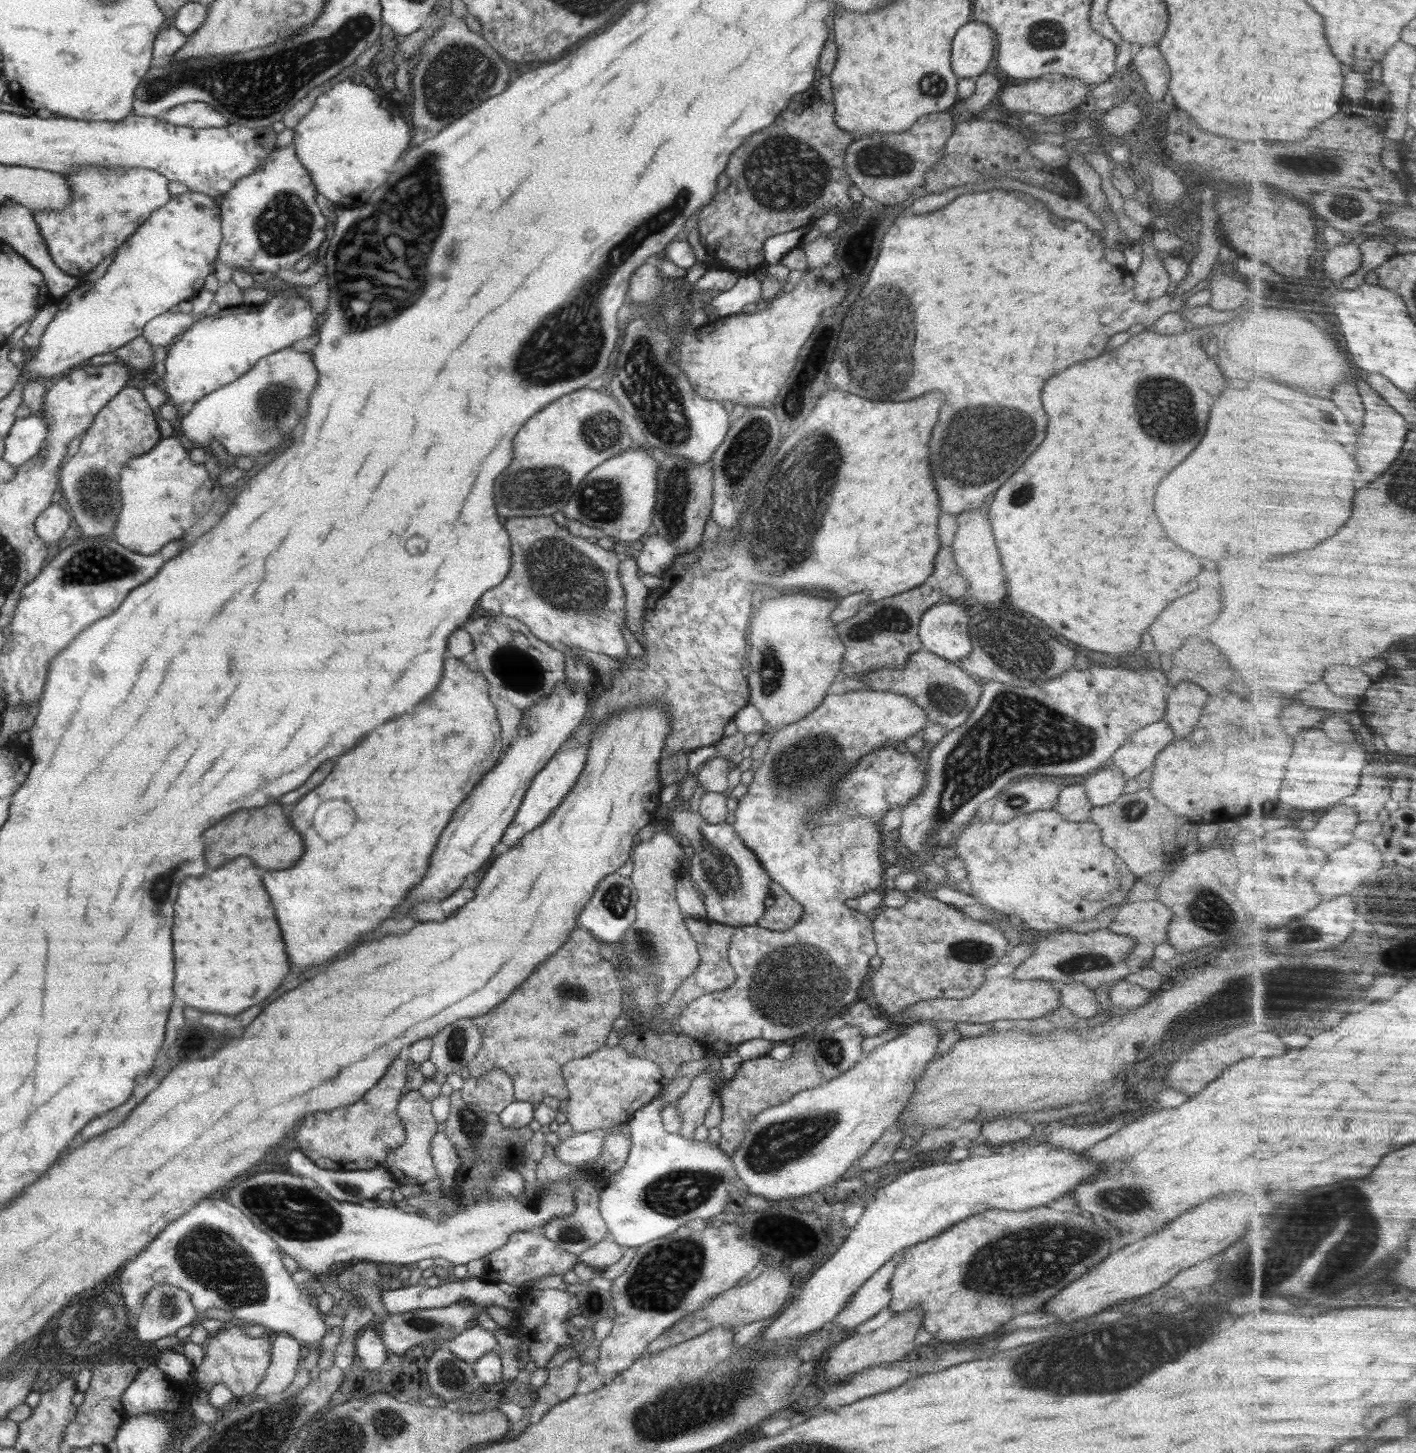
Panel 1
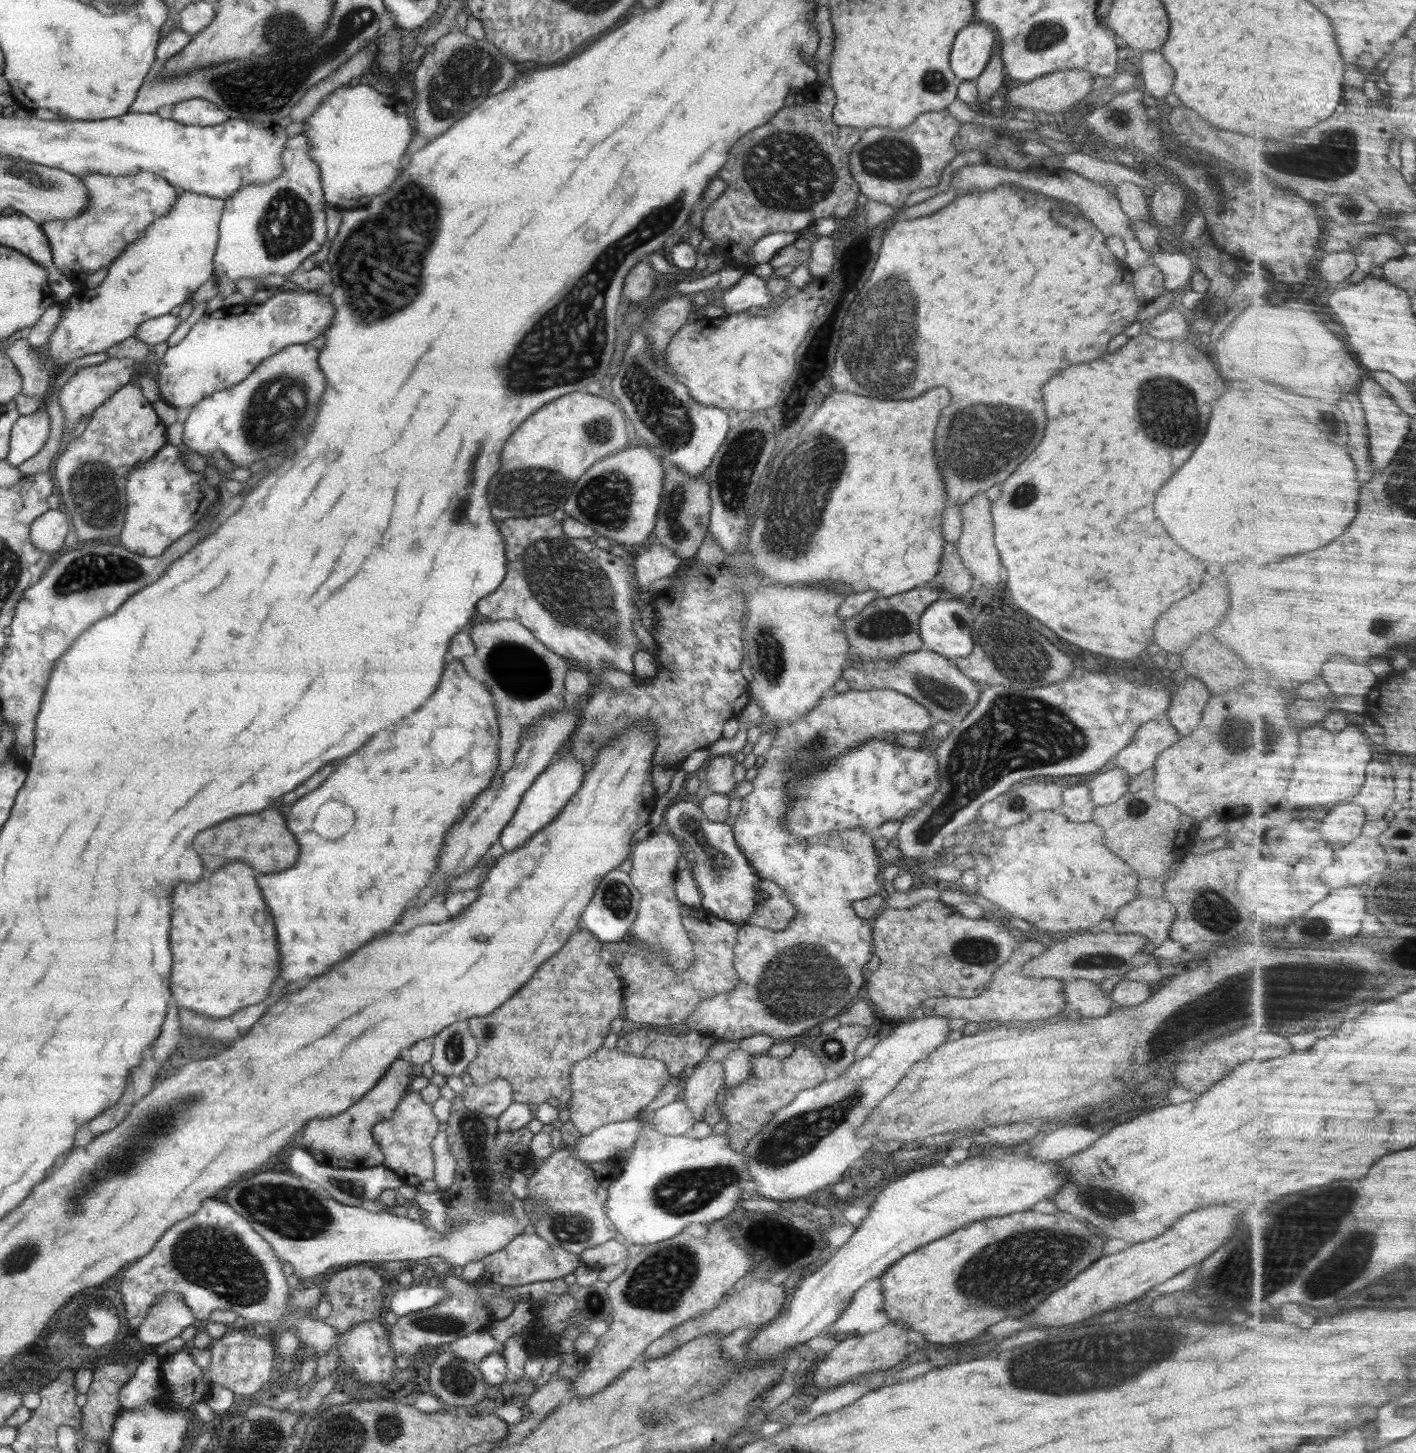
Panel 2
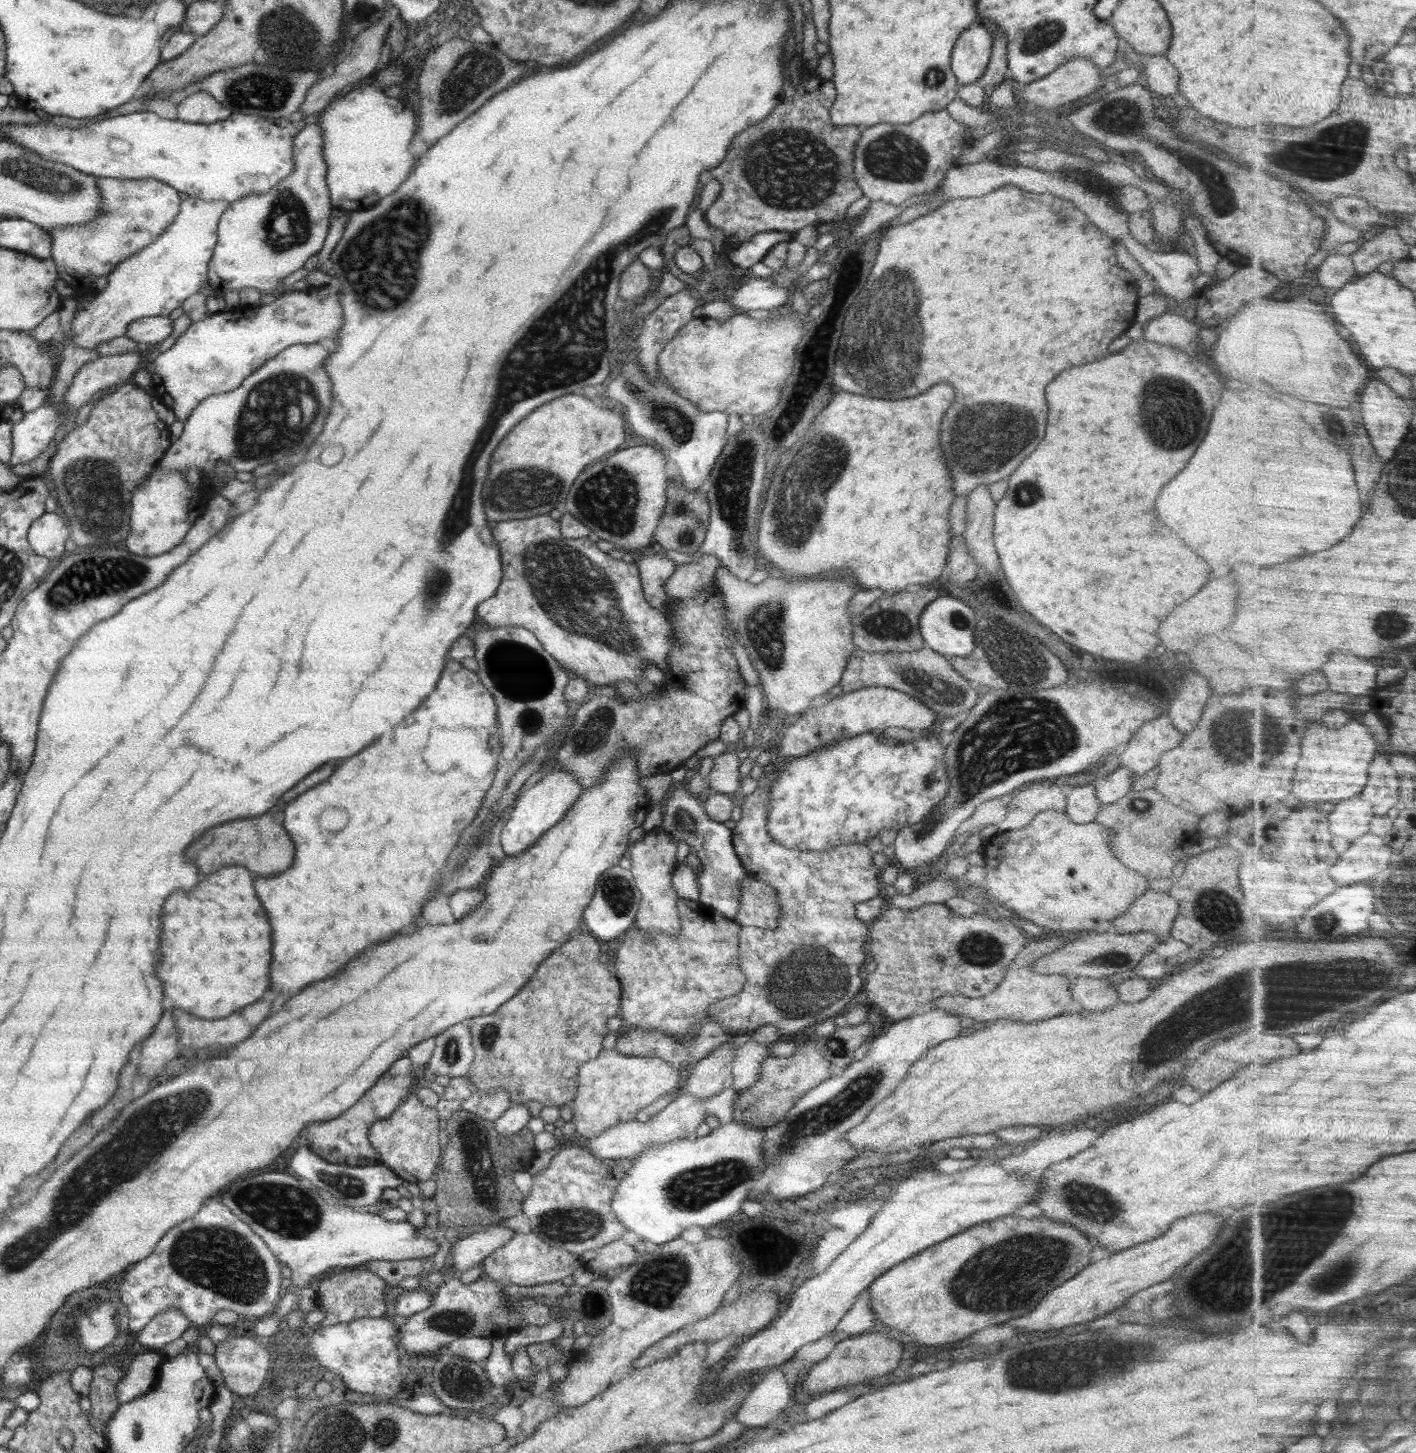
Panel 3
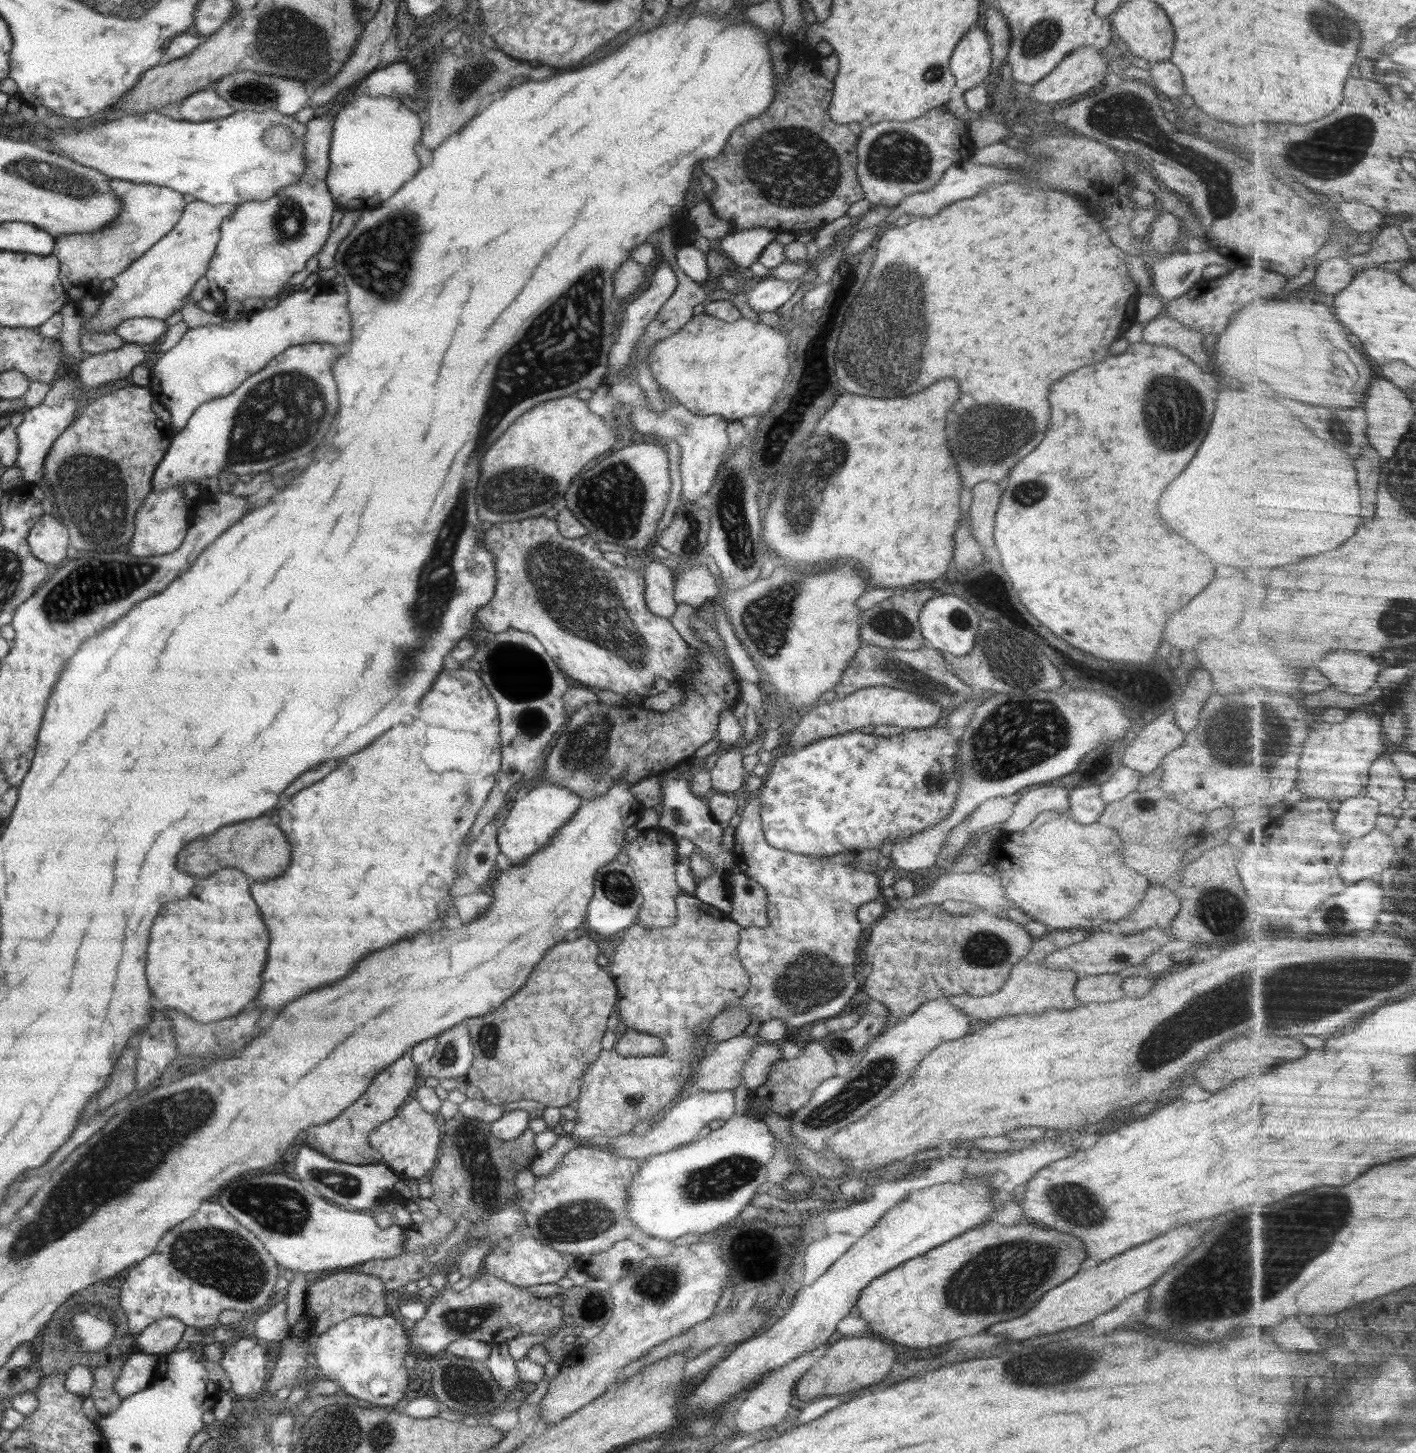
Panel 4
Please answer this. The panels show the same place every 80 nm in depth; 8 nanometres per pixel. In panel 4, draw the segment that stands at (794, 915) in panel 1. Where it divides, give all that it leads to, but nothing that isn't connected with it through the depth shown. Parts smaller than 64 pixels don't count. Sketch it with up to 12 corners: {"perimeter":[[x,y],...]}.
{"perimeter":[[725,872],[732,912],[742,928],[770,925],[758,881]]}

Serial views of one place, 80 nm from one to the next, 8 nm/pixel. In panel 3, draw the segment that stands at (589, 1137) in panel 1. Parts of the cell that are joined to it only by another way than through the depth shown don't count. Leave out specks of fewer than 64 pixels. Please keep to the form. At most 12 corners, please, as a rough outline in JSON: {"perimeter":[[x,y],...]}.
{"perimeter":[[732,1087],[699,1099],[680,1090],[646,1123],[617,1122],[586,1149],[633,1161],[647,1146],[693,1138],[708,1115],[733,1120]]}

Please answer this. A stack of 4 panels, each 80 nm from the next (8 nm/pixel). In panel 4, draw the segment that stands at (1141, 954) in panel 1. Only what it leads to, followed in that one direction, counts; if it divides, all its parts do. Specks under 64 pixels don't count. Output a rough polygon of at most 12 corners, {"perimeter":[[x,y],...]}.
{"perimeter":[[1152,883],[1138,907],[1116,922],[1122,933],[1169,931],[1181,910],[1173,890]]}

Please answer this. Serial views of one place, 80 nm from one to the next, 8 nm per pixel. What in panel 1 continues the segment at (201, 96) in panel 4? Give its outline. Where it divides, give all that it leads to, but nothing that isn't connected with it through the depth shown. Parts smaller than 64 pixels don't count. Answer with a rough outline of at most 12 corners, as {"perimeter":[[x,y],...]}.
{"perimeter":[[204,101],[167,110],[171,125],[224,128],[229,122]]}

